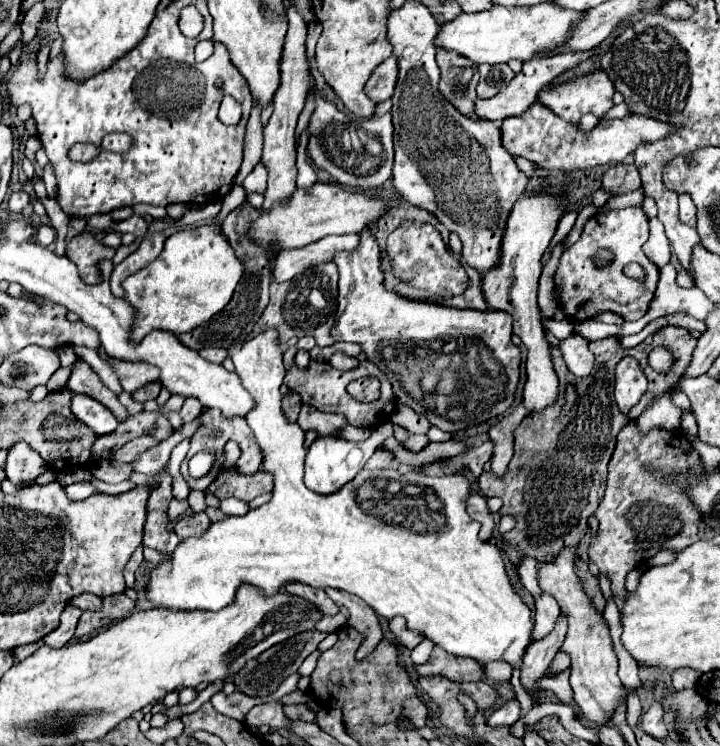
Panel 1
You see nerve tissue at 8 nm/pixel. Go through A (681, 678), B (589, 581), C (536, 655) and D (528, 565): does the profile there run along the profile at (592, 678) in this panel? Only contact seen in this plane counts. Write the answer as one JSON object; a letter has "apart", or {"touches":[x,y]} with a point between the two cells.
{"A":"apart","B":{"touches":[584,589]},"C":{"touches":[566,628]},"D":{"touches":[537,576]}}

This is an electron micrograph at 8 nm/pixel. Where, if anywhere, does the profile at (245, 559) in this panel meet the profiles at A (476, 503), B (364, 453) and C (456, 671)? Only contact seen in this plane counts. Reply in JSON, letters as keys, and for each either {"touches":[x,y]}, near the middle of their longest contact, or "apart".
{"A":{"touches":[474,519]},"B":{"touches":[322,493]},"C":{"touches":[458,656]}}

